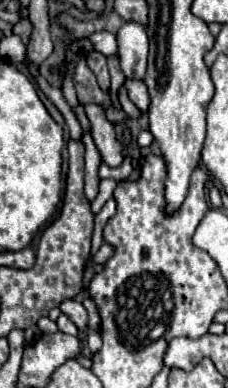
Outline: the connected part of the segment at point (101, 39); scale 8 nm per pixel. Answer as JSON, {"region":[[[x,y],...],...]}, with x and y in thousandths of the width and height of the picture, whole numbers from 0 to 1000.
{"region":[[[425,82],[399,93],[399,108],[417,119],[425,134],[478,144],[513,144],[513,108],[504,108],[504,88],[487,82]]]}

